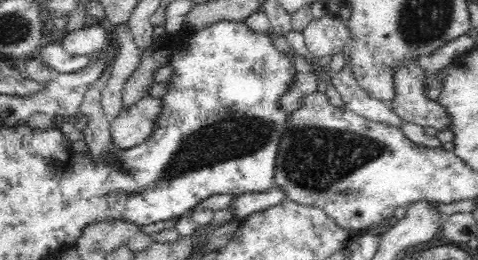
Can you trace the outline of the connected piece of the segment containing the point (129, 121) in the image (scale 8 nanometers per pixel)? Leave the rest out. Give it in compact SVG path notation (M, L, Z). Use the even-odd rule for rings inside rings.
M147 95L142 98L142 100L136 102L136 104L128 106L128 108L123 108L122 112L120 112L111 124L111 142L113 142L118 148L124 150L146 142L156 128L155 120L161 111L161 104L161 98L148 97Z

